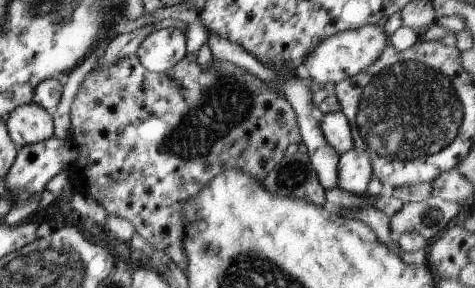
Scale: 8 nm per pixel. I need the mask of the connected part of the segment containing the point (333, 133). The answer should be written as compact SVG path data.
M342 111L324 114L320 120L320 131L339 156L355 149L350 122Z

